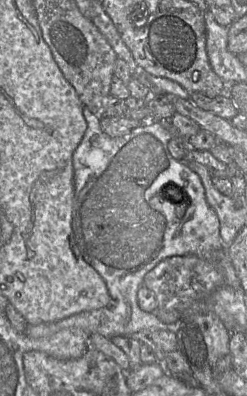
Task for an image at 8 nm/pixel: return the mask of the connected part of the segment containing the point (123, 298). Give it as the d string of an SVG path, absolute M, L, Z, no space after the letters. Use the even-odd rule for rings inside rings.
M83 107L83 116L87 129L79 146L73 154L74 199L72 215L72 233L80 254L103 278L107 286L110 303L108 306L84 311L54 324L27 324L25 332L29 339L17 336L16 343L22 357L28 351L40 351L60 360L82 357L91 348L90 337L98 333L107 338L132 335L143 329L170 330L174 333L179 322L164 323L152 312L142 310L137 302L137 291L147 272L160 261L171 256L186 254L211 259L224 247L220 236L220 222L216 212L209 206L205 189L197 173L188 164L173 158L168 150L172 133L159 121L143 122L143 125L121 137L110 137L100 126L101 116L96 116L87 107ZM71 328L84 331L73 339L69 335Z

